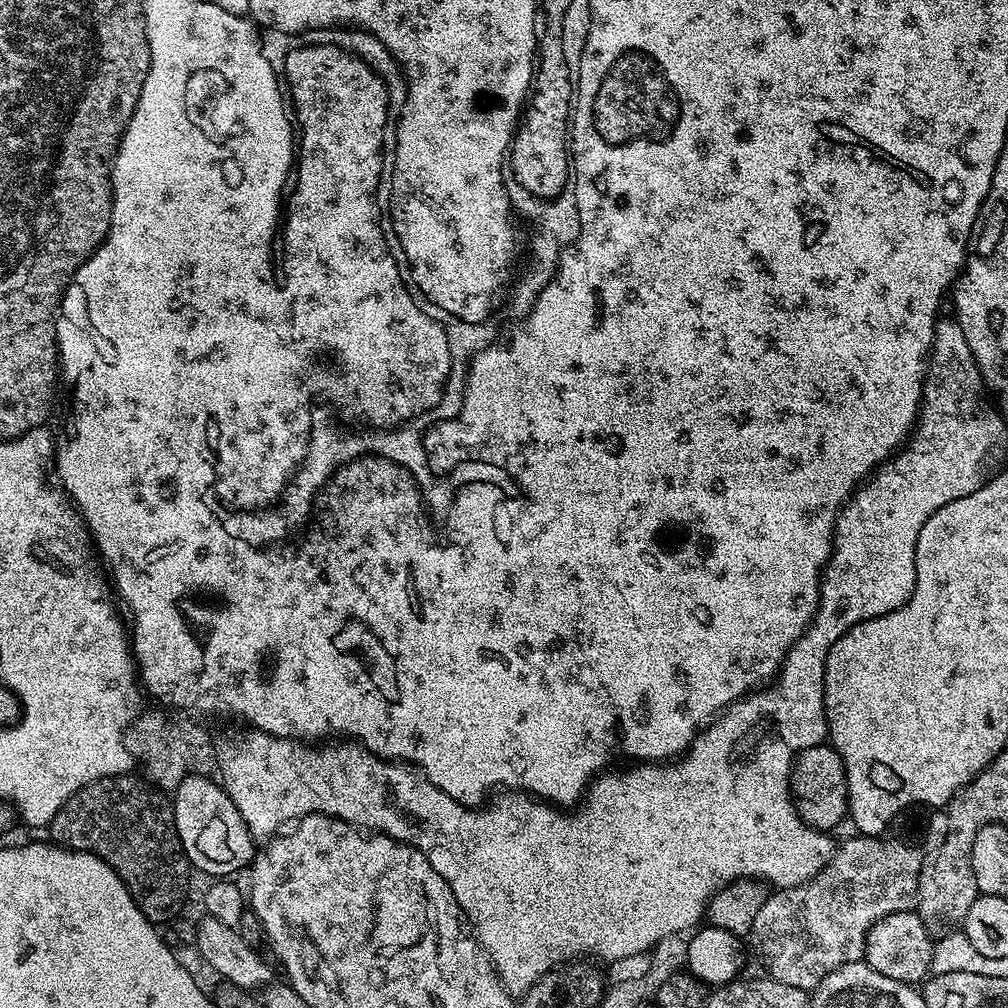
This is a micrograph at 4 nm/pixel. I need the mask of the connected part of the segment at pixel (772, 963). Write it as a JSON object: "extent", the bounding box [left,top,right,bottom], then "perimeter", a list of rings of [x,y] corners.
{"extent":[750,834,915,990],"perimeter":[[[863,834],[853,835],[853,840],[848,840],[844,845],[837,847],[833,851],[832,859],[828,861],[828,865],[823,868],[812,880],[807,880],[805,884],[799,884],[793,888],[781,888],[773,891],[765,899],[758,914],[754,916],[752,922],[750,936],[756,939],[756,948],[760,951],[760,956],[764,959],[764,968],[769,977],[778,982],[786,982],[786,986],[798,986],[805,990],[814,990],[822,982],[822,978],[826,978],[826,974],[830,974],[834,970],[838,970],[844,964],[854,964],[864,960],[864,943],[868,937],[870,929],[876,925],[882,918],[886,918],[895,912],[911,912],[913,889],[915,888],[915,881],[913,880],[914,866],[910,866],[908,861],[903,861],[902,854],[896,852],[891,845],[885,847],[880,840],[880,836],[866,836]]]}

